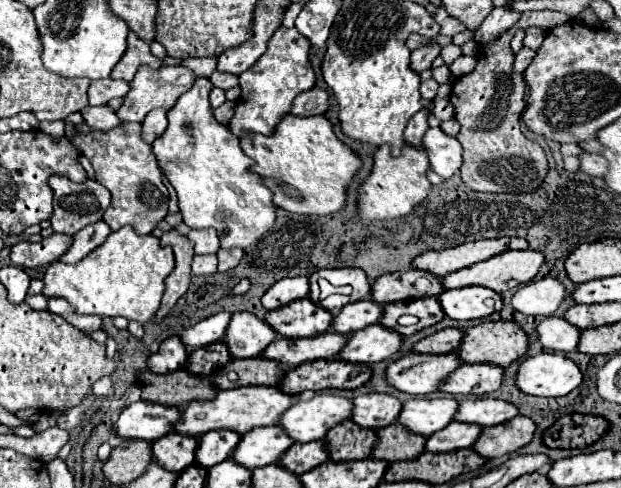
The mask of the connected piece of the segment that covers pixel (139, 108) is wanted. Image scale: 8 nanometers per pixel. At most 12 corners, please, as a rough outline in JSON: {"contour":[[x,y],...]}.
{"contour":[[185,66],[141,68],[119,120],[143,122],[155,108],[173,108],[191,90]]}

